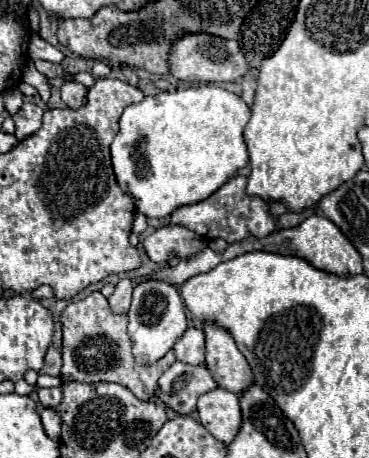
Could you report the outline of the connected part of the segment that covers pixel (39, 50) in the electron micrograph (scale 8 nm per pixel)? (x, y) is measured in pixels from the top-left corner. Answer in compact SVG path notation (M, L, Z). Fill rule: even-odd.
M32 33L32 35L30 35L30 53L28 53L28 57L30 57L32 61L36 61L36 59L46 59L46 61L52 61L52 63L62 63L64 53L60 53L56 47L52 47L50 43L46 43L40 35Z

